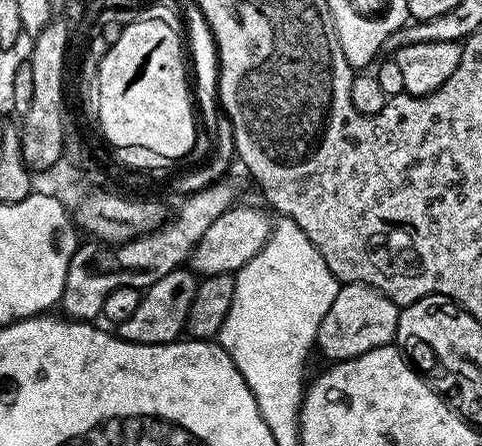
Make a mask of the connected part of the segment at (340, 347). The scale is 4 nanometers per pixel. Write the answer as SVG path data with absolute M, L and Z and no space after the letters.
M344 283L337 297L333 297L333 305L329 313L325 313L325 321L321 321L317 329L315 347L327 361L338 361L361 357L361 353L369 353L369 349L388 346L397 333L400 310L398 303L369 285Z

